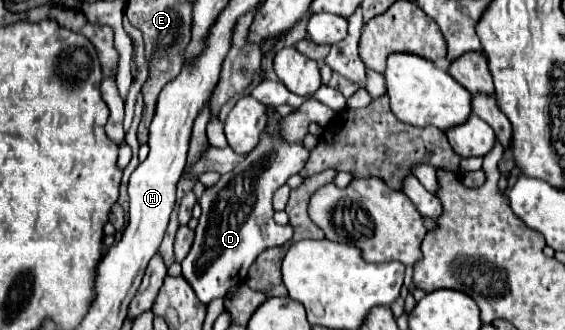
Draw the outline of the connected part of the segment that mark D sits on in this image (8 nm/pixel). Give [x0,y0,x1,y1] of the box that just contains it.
[181,108,309,304]

